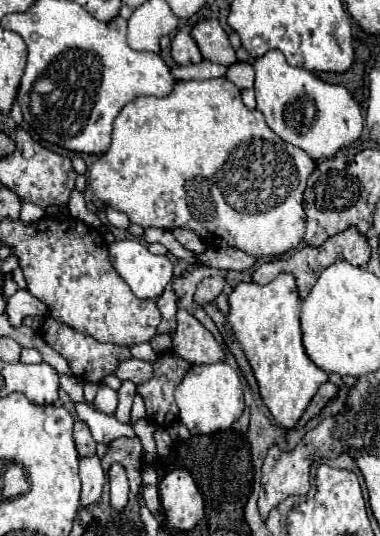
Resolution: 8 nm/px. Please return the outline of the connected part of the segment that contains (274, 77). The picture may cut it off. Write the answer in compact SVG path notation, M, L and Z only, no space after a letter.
M269 51L255 59L255 99L267 125L287 143L301 147L315 161L333 157L341 147L357 141L363 131L363 115L357 101L343 85L331 85L311 71L291 67L281 51Z

